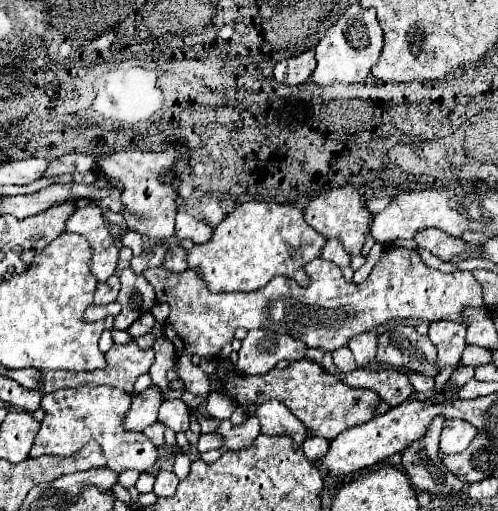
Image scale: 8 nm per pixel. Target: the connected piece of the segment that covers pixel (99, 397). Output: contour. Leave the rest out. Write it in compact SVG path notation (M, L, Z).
M84 384L78 388L60 388L52 394L42 396L42 400L44 400L42 410L46 410L46 416L42 420L42 428L34 440L30 456L42 454L68 456L78 452L90 440L94 440L102 446L110 470L146 472L156 464L158 458L156 446L142 432L124 432L122 428L122 420L132 402L130 394L120 392L118 388L112 386Z

